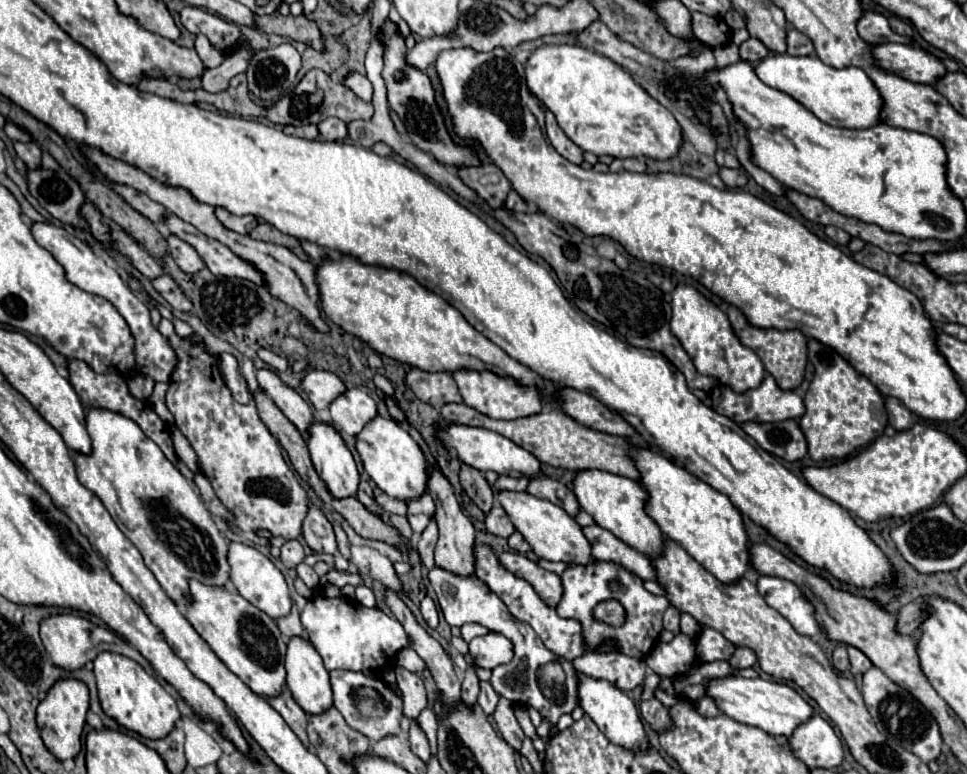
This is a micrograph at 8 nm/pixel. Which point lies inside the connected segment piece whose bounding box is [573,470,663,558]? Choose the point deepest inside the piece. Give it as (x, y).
(617, 503)

